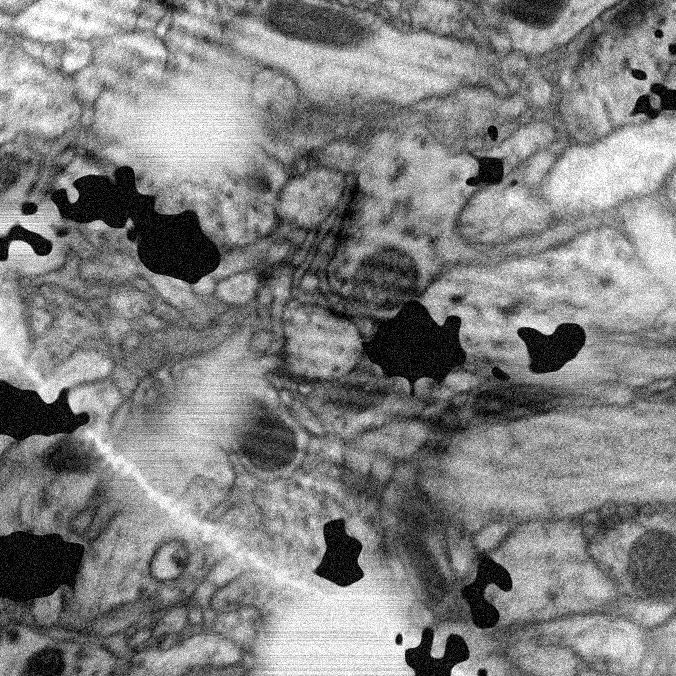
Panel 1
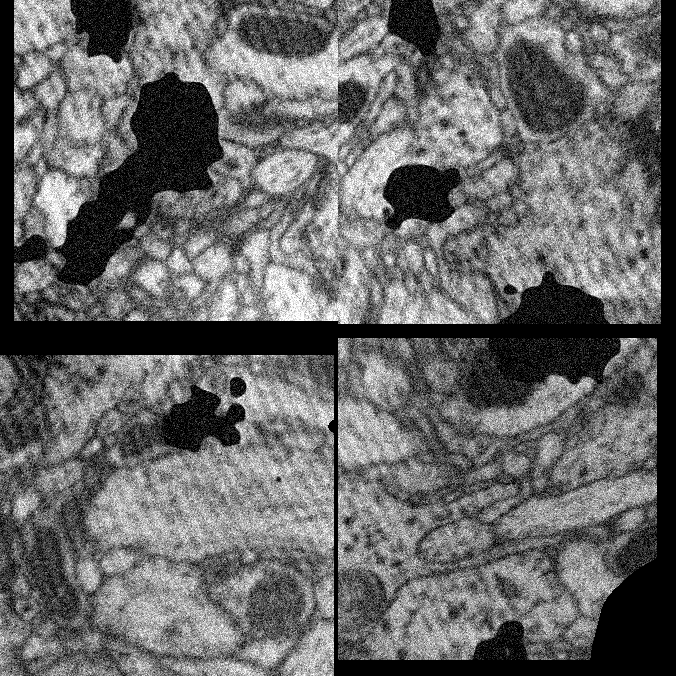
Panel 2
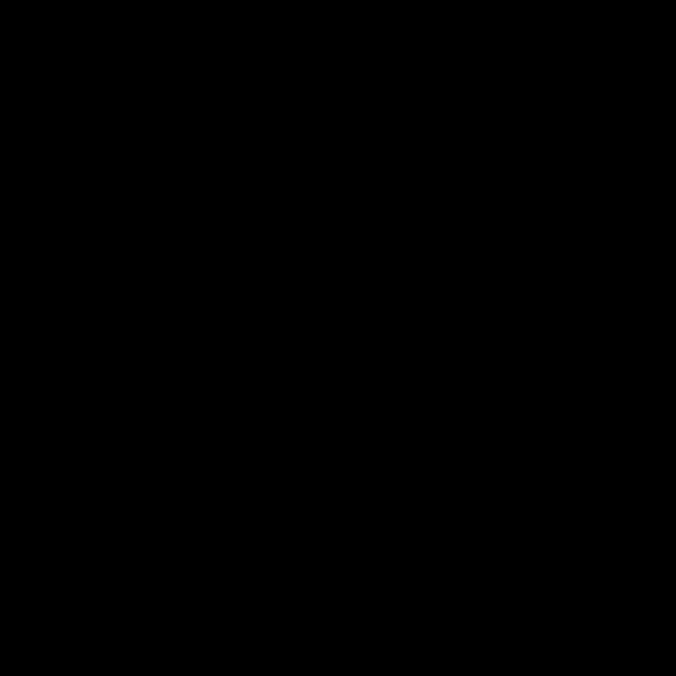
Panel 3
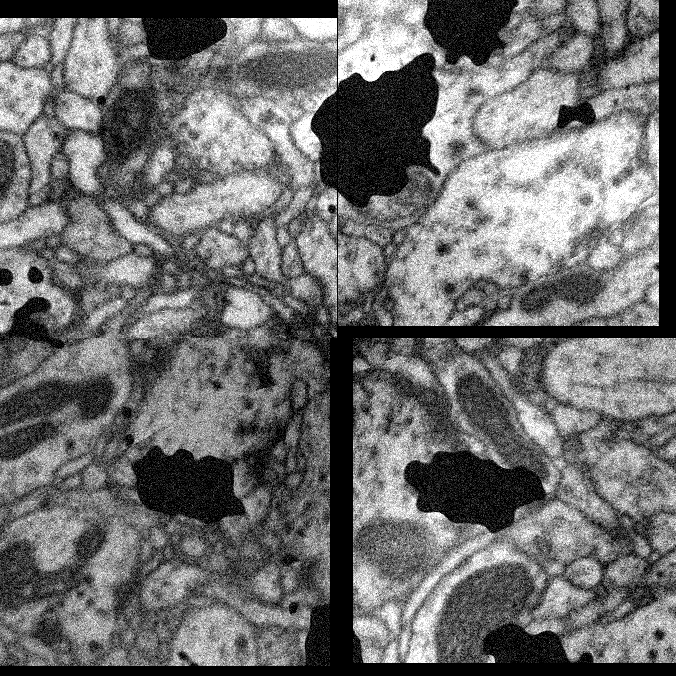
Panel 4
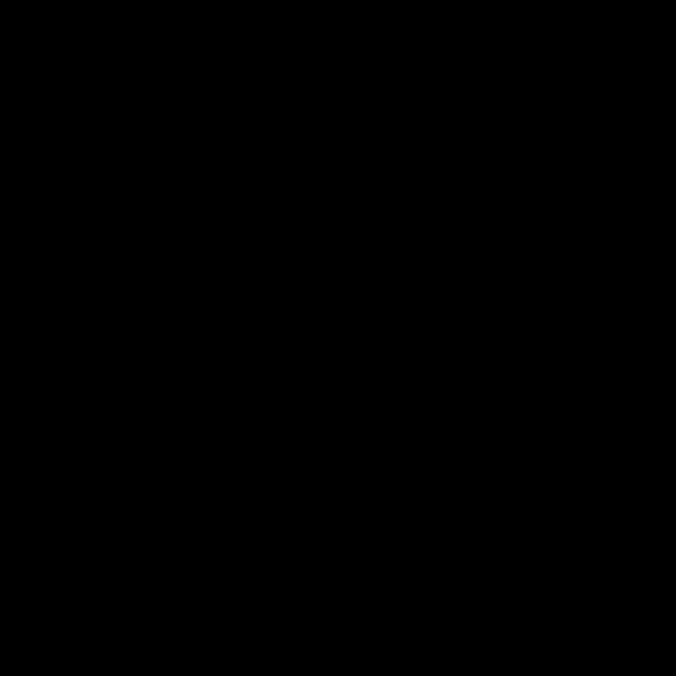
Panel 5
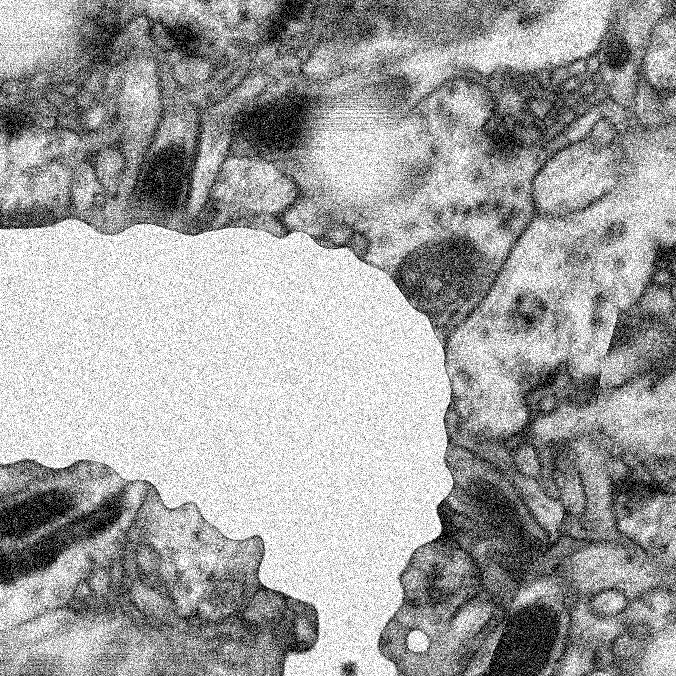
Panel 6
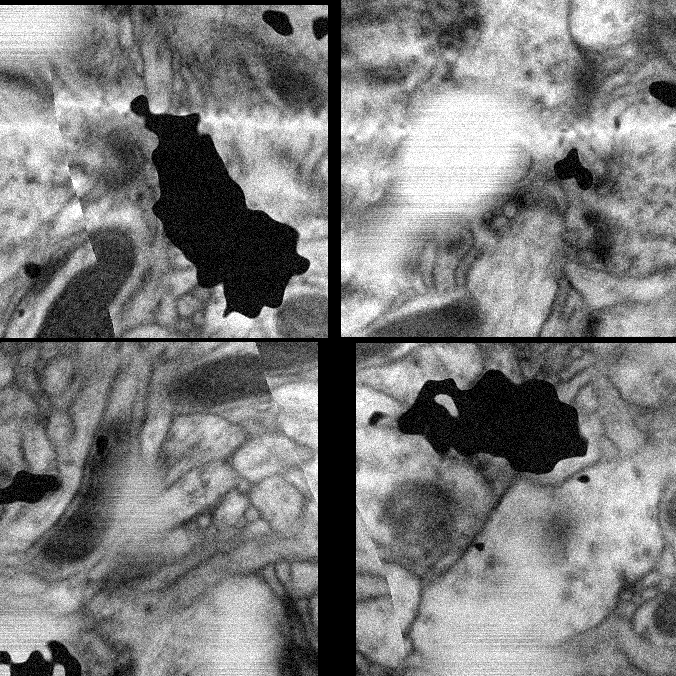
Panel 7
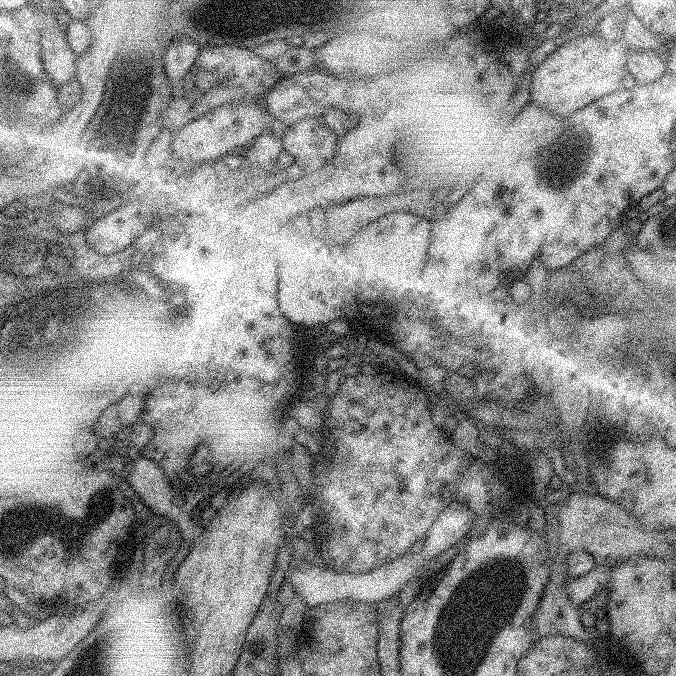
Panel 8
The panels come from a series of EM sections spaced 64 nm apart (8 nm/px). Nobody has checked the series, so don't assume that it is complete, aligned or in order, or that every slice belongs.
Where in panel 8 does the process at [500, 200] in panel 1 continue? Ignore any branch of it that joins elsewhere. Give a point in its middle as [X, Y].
[583, 69]

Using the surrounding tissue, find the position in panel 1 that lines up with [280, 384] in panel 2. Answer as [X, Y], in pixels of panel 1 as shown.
[669, 351]

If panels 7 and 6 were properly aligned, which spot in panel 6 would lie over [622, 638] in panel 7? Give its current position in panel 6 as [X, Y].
[665, 311]

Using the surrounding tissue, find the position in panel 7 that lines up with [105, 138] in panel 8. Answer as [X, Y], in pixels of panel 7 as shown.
[84, 515]

